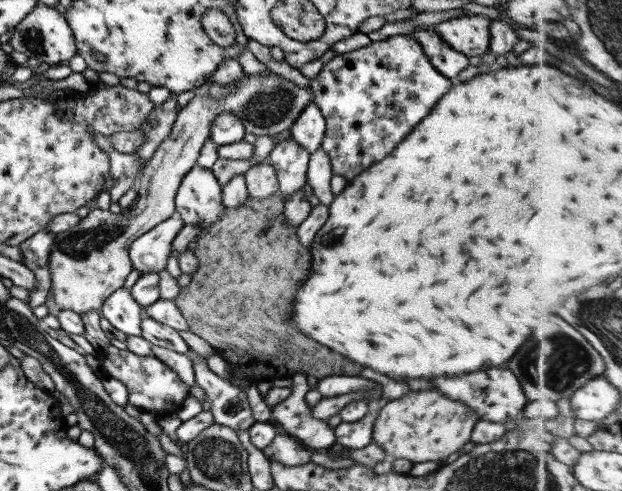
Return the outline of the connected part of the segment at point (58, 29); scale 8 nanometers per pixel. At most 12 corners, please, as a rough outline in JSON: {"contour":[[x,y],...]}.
{"contour":[[43,3],[13,28],[12,50],[49,65],[76,54],[63,15]]}

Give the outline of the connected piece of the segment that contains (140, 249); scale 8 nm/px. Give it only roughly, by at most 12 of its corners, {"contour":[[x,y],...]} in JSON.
{"contour":[[175,213],[128,249],[139,274],[163,270],[184,222]]}

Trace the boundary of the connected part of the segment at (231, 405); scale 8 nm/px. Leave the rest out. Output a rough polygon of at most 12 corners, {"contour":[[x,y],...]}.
{"contour":[[193,349],[195,383],[205,392],[213,423],[248,430],[245,392],[212,373]]}

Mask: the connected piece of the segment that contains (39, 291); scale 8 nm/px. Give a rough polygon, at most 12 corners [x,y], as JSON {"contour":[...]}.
{"contour":[[41,230],[18,245],[35,276],[27,306],[41,306],[50,289],[48,251],[55,234]]}

